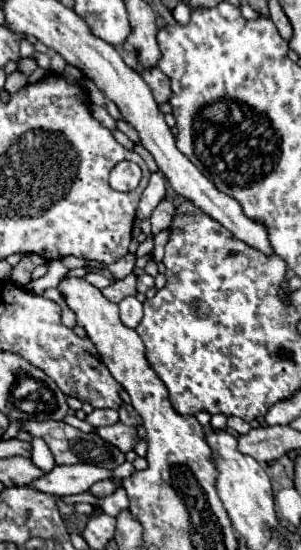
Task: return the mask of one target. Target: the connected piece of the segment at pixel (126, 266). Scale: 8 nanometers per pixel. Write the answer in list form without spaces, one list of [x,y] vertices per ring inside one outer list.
[[[128,253],[128,255],[124,255],[120,261],[116,261],[116,263],[114,263],[112,267],[108,267],[108,269],[112,271],[112,275],[114,275],[116,279],[124,279],[126,275],[132,273],[134,265],[136,265],[136,255],[134,255],[134,253]]]

